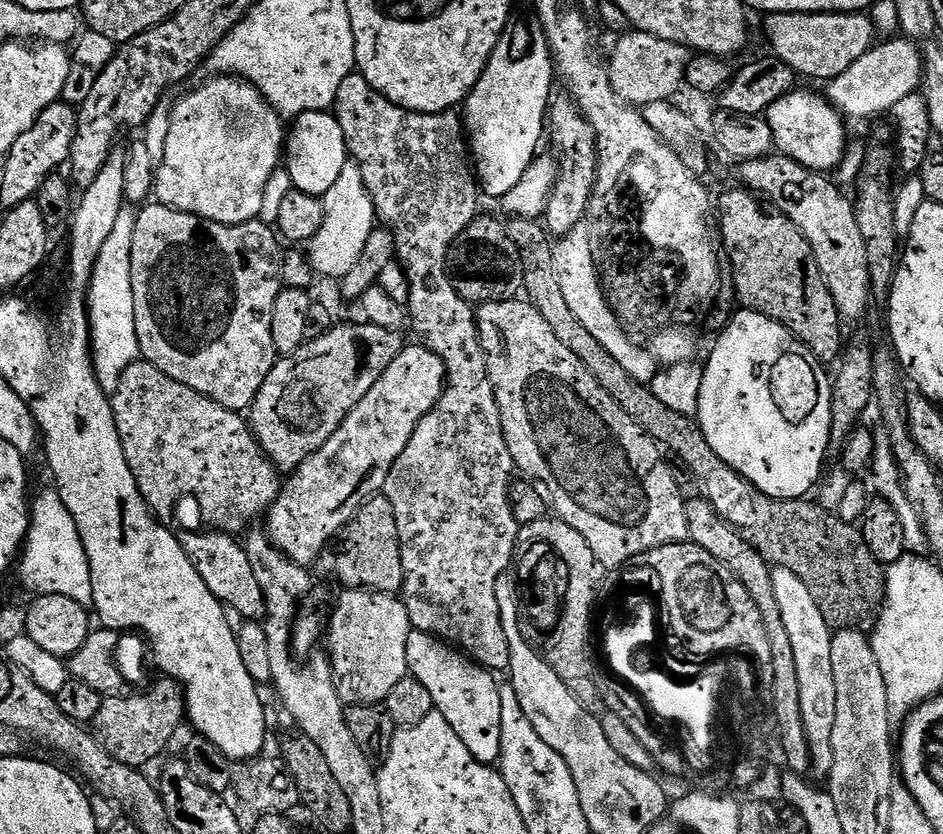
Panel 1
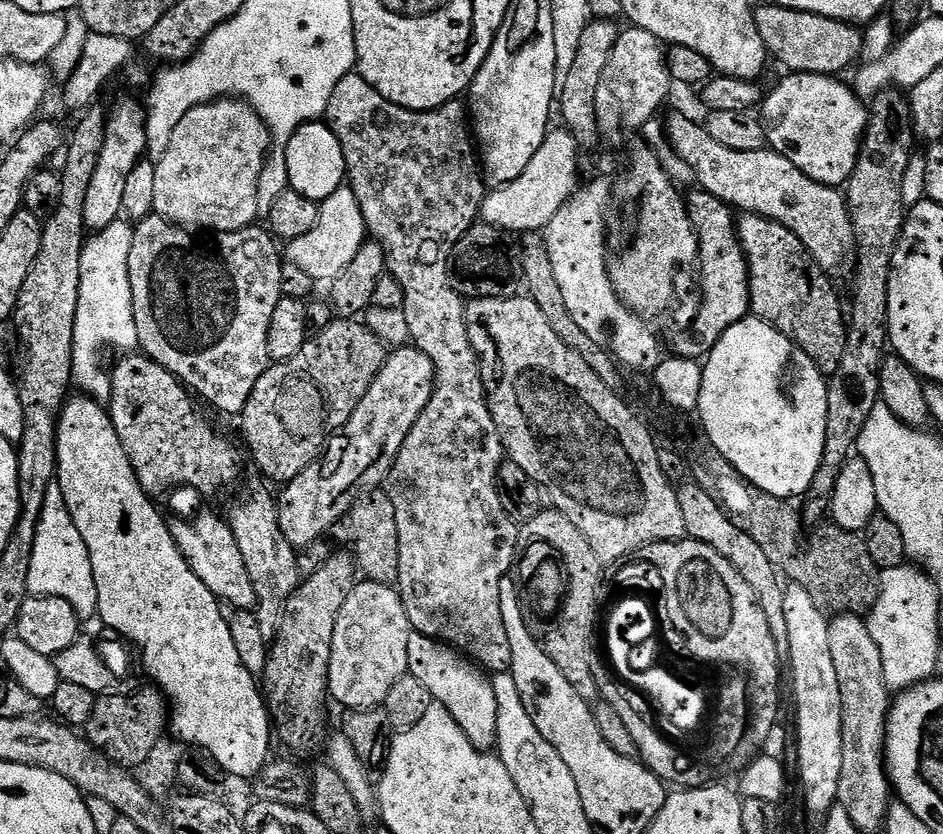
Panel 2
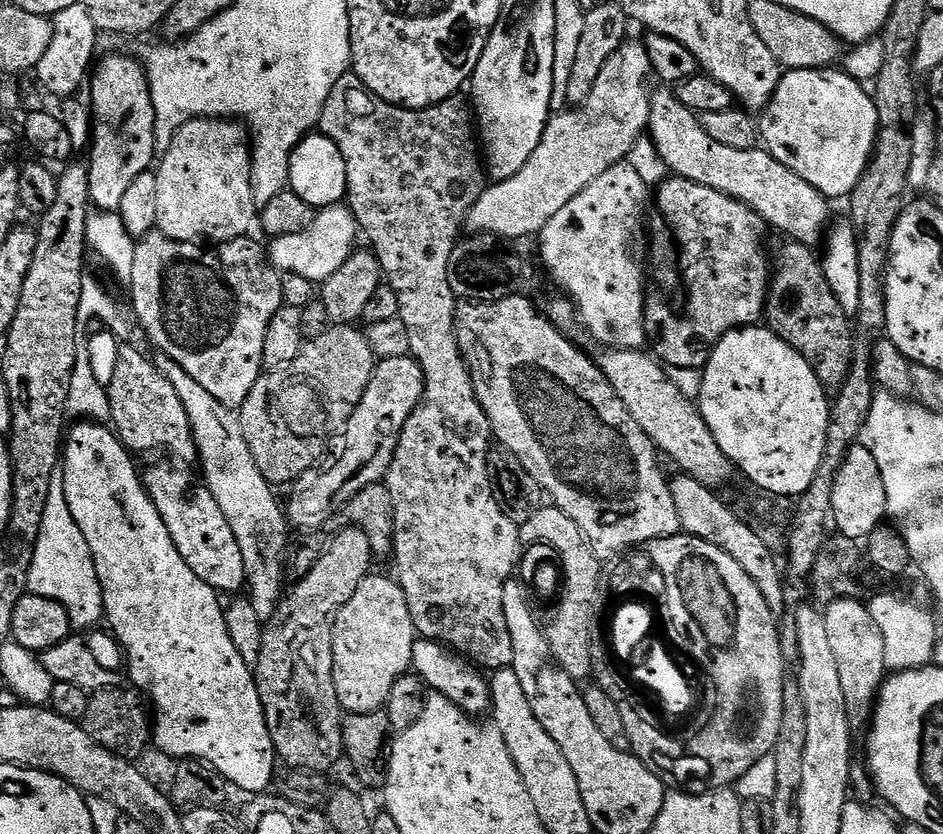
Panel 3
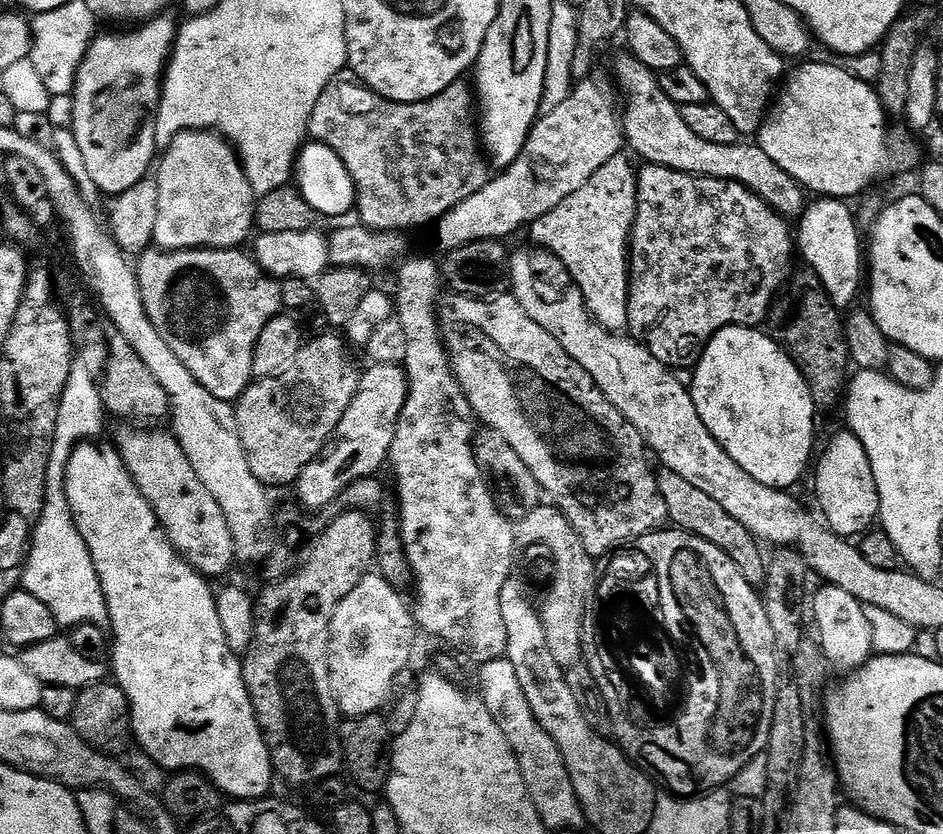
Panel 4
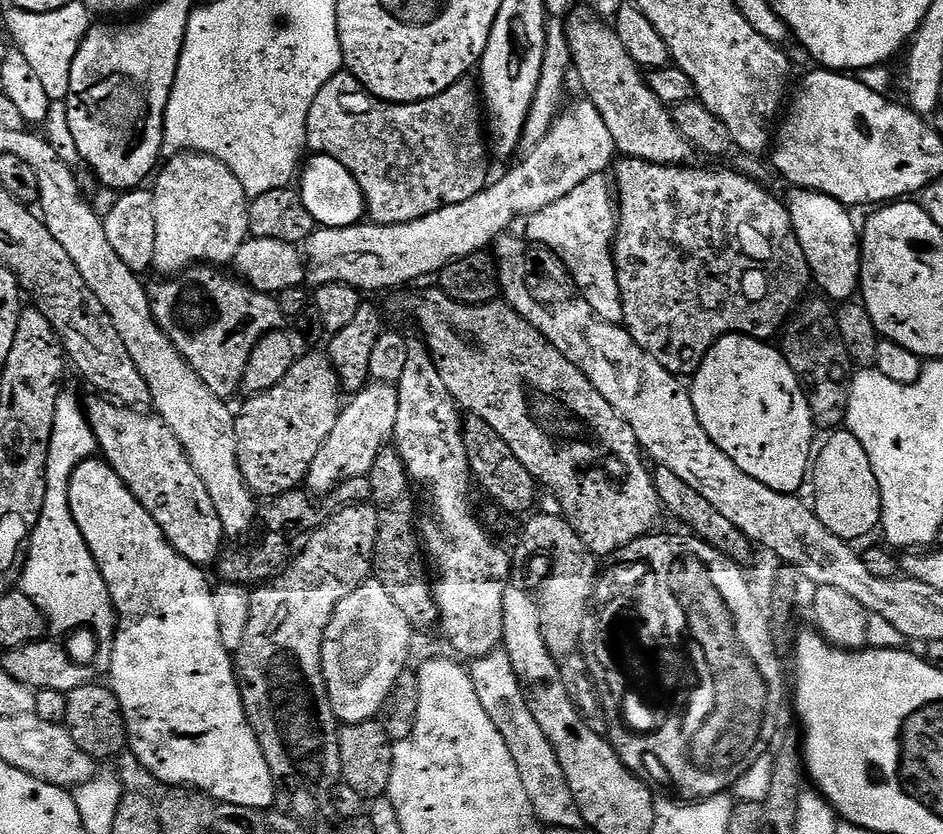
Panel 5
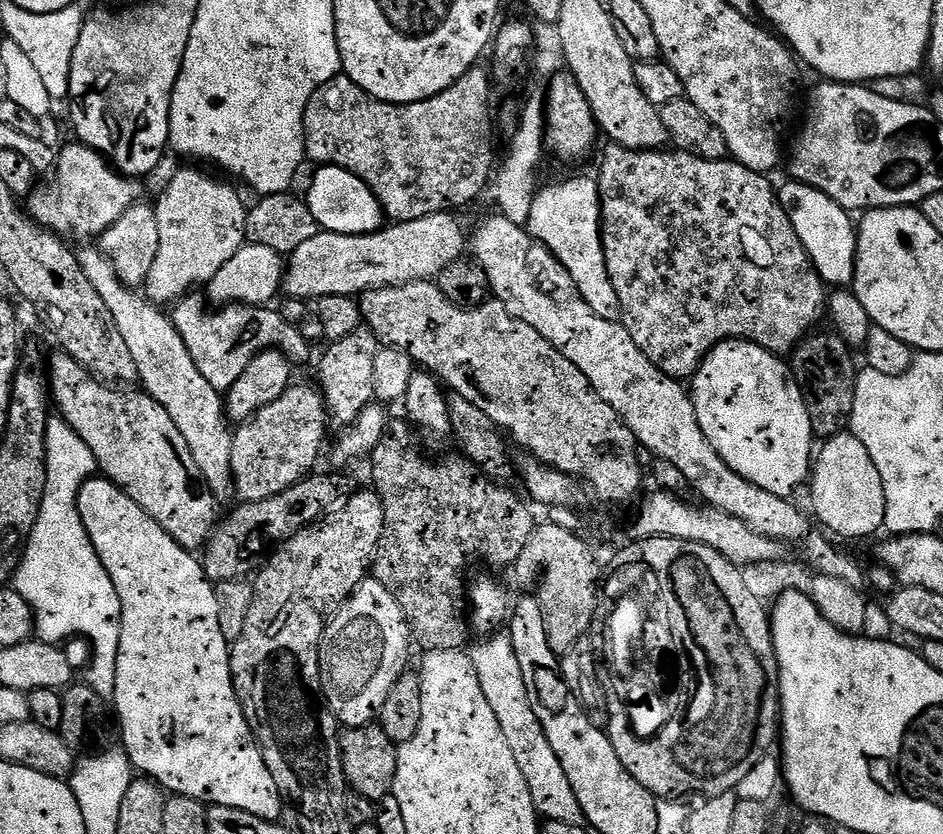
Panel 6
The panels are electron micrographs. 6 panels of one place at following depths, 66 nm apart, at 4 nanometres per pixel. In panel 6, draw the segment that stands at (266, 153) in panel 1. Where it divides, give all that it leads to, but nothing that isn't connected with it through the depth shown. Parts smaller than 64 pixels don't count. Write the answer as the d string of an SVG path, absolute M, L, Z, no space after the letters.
M196 168L182 169L154 207L158 218L158 258L154 258L154 266L150 266L148 281L142 288L153 304L165 306L188 295L197 286L207 285L238 254L246 242L244 227L248 208L230 185Z

